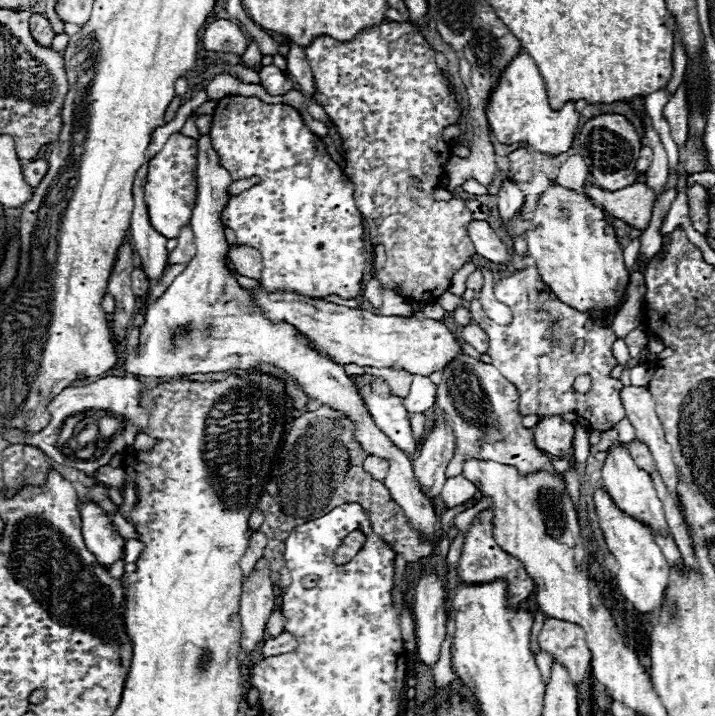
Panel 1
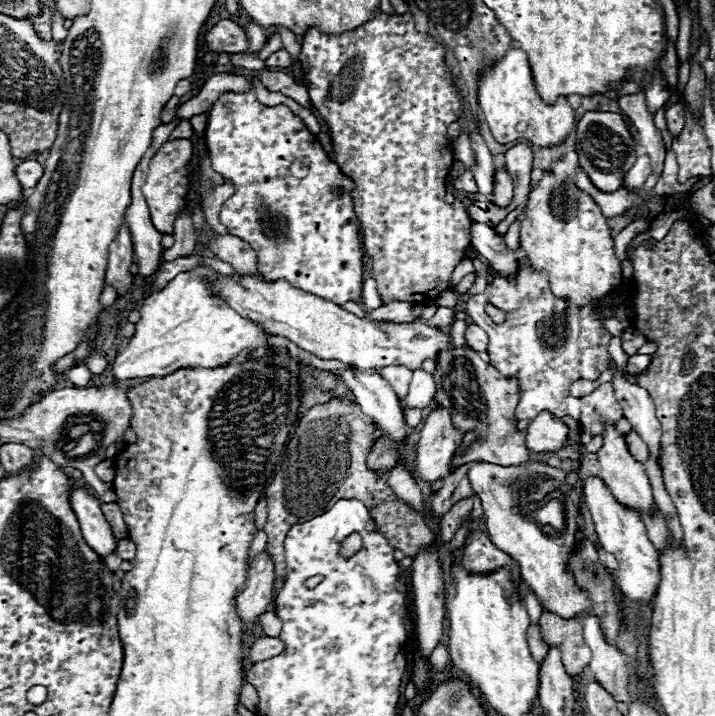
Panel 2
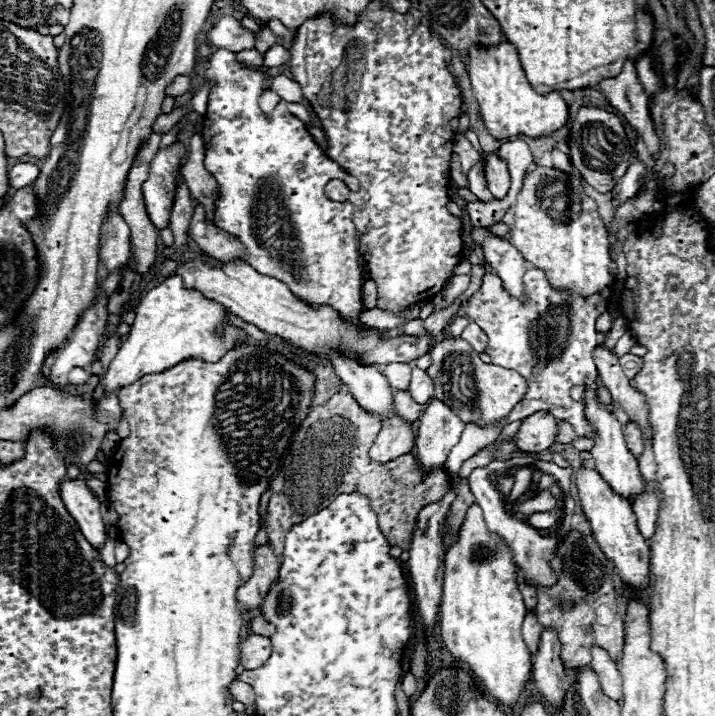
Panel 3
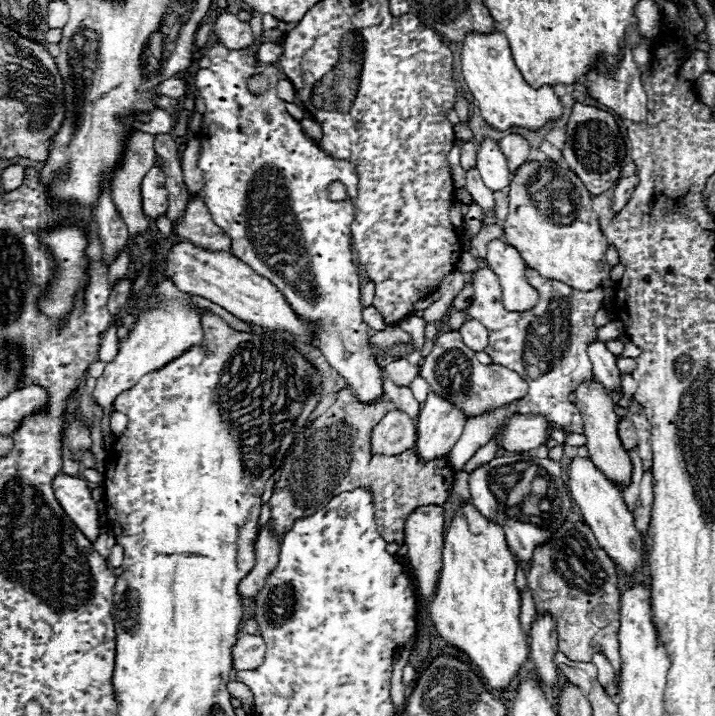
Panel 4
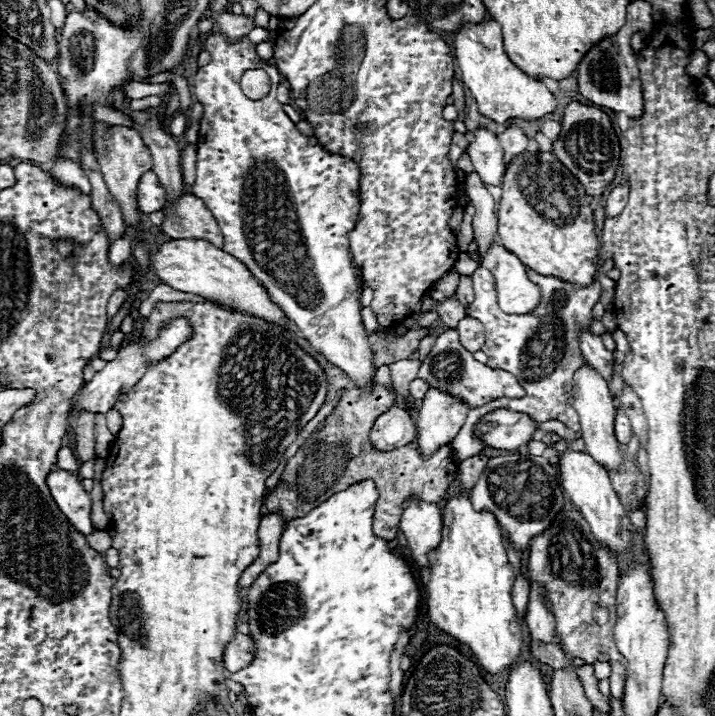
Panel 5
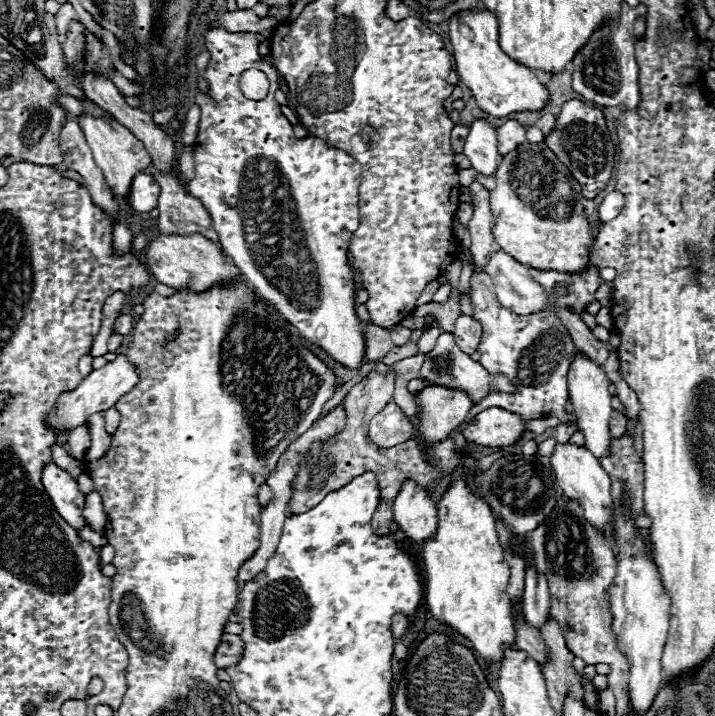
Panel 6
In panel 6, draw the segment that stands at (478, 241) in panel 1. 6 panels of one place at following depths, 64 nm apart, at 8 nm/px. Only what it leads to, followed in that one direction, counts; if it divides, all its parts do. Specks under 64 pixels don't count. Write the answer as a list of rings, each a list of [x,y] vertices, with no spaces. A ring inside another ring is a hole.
[[[504,250],[492,252],[486,272],[492,276],[496,298],[504,308],[516,314],[534,314],[548,308],[548,296],[544,288],[530,278],[528,266],[520,264]]]

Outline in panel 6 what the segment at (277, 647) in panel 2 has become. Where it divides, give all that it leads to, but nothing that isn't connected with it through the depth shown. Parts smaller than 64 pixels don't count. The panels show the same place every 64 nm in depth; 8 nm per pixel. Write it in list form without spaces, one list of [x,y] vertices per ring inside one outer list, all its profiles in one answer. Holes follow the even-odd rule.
[[[224,634],[222,644],[216,650],[214,662],[218,668],[228,668],[228,666],[236,666],[242,660],[242,652],[244,652],[244,642],[240,636],[236,634]]]

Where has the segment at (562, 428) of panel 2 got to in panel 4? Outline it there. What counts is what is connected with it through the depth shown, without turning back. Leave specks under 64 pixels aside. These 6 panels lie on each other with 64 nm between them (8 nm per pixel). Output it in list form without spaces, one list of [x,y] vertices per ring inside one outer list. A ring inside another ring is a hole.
[[[518,414],[514,416],[502,430],[504,430],[504,436],[500,440],[500,444],[504,446],[504,450],[508,452],[528,452],[528,450],[534,450],[534,448],[540,448],[548,442],[550,438],[550,432],[548,432],[548,426],[550,422],[544,418],[544,416],[538,416],[538,414]]]

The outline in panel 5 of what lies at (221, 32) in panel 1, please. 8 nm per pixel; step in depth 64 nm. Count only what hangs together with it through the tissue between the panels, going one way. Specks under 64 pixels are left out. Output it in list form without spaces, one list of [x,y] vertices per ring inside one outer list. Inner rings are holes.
[[[224,12],[218,16],[218,30],[230,40],[236,42],[242,36],[248,36],[248,32],[254,28],[256,24],[248,18],[248,16],[236,16],[232,12]]]

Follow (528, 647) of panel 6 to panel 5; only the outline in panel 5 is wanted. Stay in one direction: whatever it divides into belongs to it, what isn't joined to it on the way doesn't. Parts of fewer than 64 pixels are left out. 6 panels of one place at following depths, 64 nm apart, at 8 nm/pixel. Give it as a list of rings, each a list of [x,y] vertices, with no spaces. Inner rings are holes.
[[[532,642],[532,654],[534,654],[534,658],[538,658],[540,662],[548,664],[548,666],[554,668],[554,670],[562,670],[562,668],[566,668],[566,664],[568,664],[568,660],[566,660],[564,652],[558,648],[558,644],[556,644],[556,648],[554,648],[554,644],[538,646],[538,644]]]

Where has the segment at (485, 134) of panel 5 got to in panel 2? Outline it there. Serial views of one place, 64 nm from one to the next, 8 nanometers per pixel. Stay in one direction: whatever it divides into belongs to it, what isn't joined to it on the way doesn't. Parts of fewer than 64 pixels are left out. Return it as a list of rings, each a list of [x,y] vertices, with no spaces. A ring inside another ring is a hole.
[[[496,172],[496,180],[494,180],[494,204],[500,208],[506,208],[508,204],[512,204],[514,198],[514,184],[510,174],[506,172]]]

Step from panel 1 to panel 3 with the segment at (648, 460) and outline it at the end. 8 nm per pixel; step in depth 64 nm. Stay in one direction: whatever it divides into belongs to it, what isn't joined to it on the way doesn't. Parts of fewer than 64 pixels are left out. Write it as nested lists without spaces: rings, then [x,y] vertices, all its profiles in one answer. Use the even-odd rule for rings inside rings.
[[[630,422],[622,432],[624,432],[624,440],[626,440],[628,450],[634,456],[642,456],[642,452],[644,452],[644,440],[642,440],[642,432],[638,430],[638,426]]]

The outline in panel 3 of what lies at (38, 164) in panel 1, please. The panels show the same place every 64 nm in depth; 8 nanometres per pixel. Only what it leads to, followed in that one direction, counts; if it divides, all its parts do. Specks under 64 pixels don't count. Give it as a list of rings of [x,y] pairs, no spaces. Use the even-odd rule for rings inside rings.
[[[20,162],[14,168],[10,168],[8,176],[10,176],[12,188],[20,190],[20,188],[26,188],[26,186],[36,182],[36,178],[40,176],[40,166],[38,164],[30,164],[30,162]]]

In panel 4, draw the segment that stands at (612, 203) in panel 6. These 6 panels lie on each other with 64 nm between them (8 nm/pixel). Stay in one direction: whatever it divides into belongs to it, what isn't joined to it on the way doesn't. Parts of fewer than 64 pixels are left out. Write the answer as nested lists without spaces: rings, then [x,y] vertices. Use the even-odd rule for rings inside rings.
[[[636,172],[636,174],[630,174],[630,176],[622,178],[616,184],[616,188],[614,188],[614,210],[616,212],[620,212],[628,204],[628,200],[630,200],[638,182],[640,182],[640,178],[638,178],[638,172]]]

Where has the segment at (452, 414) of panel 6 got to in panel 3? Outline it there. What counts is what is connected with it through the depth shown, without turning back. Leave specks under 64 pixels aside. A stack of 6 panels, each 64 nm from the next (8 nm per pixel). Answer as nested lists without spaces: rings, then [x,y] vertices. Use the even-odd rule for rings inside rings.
[[[432,398],[426,412],[418,420],[418,438],[416,438],[416,460],[424,472],[434,468],[444,470],[444,462],[450,450],[458,444],[464,430],[462,420],[440,400]]]

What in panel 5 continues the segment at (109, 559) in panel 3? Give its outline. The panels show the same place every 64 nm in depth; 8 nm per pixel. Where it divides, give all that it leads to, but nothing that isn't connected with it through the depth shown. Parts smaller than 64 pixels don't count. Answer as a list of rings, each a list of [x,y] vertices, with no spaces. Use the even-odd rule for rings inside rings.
[[[96,530],[94,534],[86,536],[86,540],[88,540],[90,548],[94,548],[100,554],[104,554],[112,546],[112,538],[110,538],[110,534],[106,530]]]

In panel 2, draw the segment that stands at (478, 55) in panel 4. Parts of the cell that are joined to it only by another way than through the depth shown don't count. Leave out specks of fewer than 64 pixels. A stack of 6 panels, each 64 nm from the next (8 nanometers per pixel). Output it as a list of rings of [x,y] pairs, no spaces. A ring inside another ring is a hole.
[[[518,48],[508,50],[506,56],[498,60],[490,72],[480,76],[478,102],[484,112],[484,120],[490,126],[492,136],[500,144],[508,144],[520,138],[532,142],[534,146],[550,148],[562,144],[568,138],[568,134],[576,128],[576,112],[566,98],[558,98],[554,106],[548,106],[540,98],[532,78],[528,56]]]

